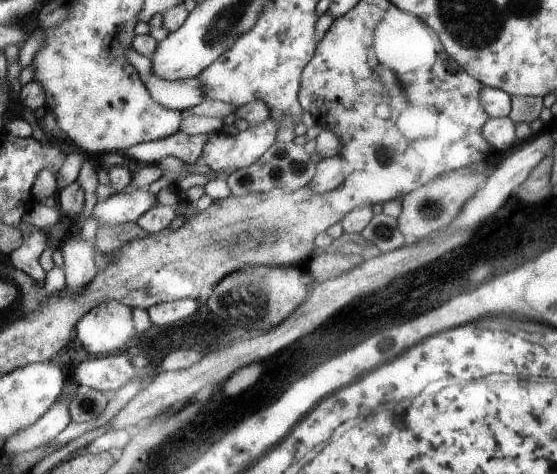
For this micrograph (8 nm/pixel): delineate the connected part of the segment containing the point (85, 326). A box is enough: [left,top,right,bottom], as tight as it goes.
[75,300,135,354]

